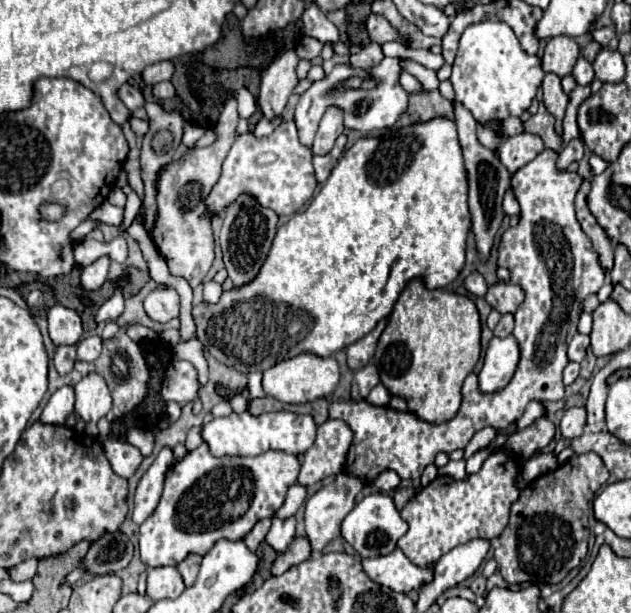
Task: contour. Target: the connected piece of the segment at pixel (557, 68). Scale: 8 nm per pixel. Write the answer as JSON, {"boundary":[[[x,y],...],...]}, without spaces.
{"boundary":[[[555,36],[547,42],[543,52],[543,70],[557,74],[559,78],[571,74],[581,50],[577,42],[569,36]]]}

